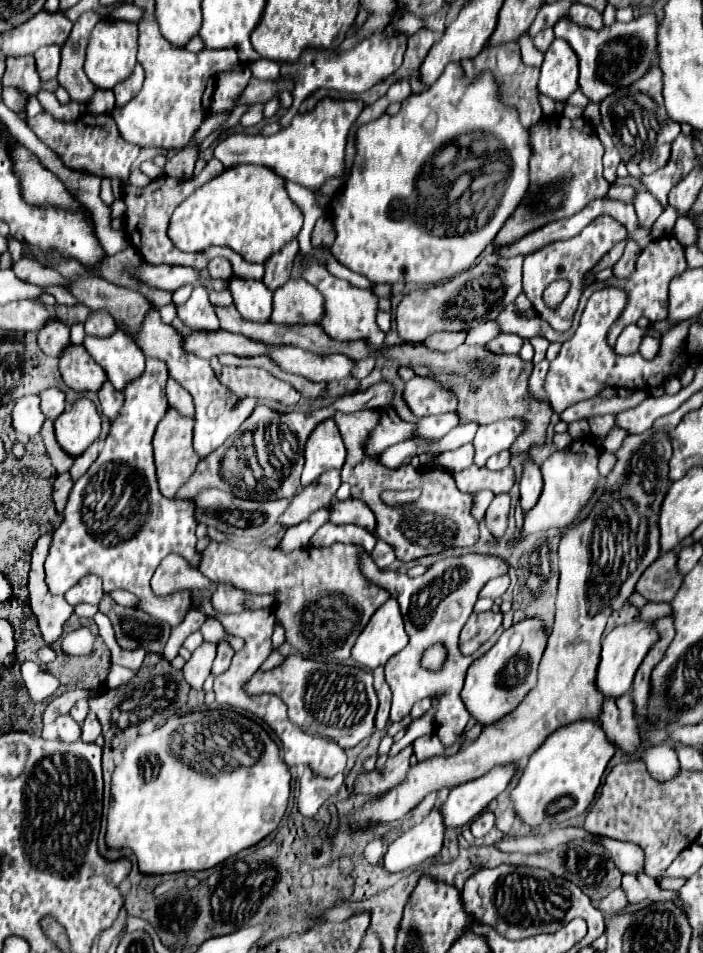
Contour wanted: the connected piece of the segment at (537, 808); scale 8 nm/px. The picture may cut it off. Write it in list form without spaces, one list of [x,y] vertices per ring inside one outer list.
[[[578,720],[576,724],[558,728],[530,756],[518,786],[510,794],[516,816],[534,828],[550,824],[550,820],[564,810],[568,810],[568,818],[584,814],[594,800],[602,774],[614,752],[616,746],[604,736],[604,730],[596,720]]]

